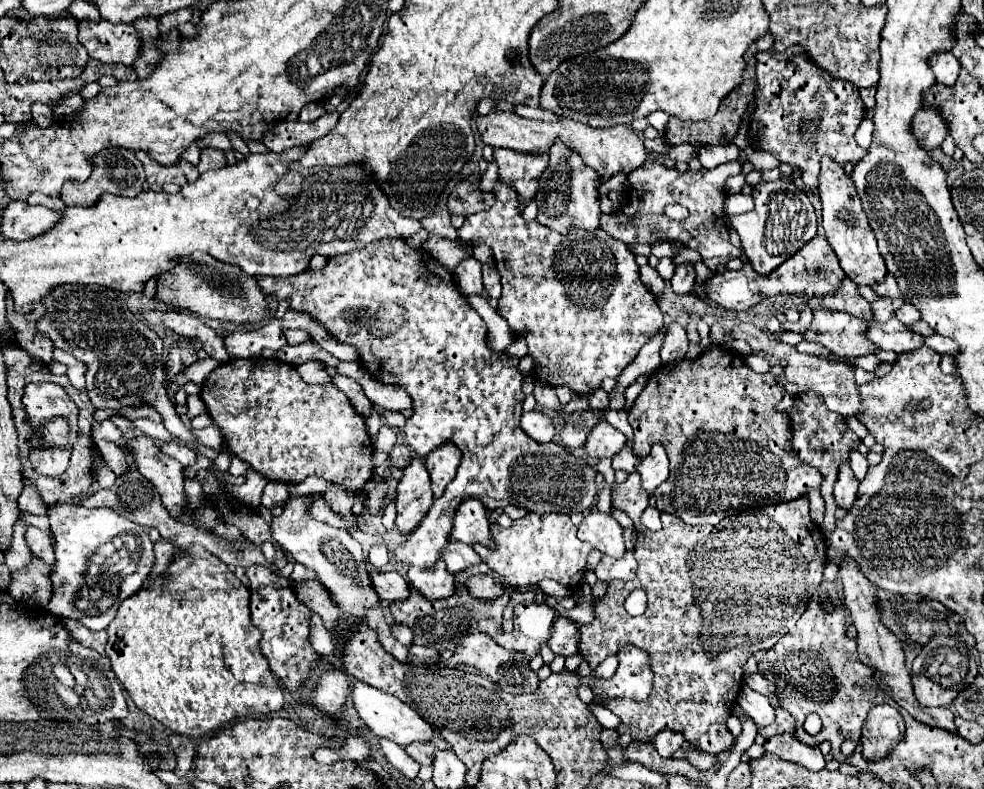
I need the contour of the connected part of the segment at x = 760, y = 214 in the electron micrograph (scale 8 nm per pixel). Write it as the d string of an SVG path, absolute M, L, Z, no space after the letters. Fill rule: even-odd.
M779 179L771 183L757 183L753 187L755 209L729 217L731 227L741 237L743 253L759 275L771 273L787 257L791 257L791 253L767 253L767 201L771 201L771 193L779 193Z

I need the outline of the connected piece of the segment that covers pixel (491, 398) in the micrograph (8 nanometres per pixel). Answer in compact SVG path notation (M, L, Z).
M401 237L397 239L381 239L377 243L371 243L363 249L355 249L351 253L345 253L345 255L339 255L339 257L333 257L327 261L327 265L319 271L313 271L313 269L307 269L299 275L291 275L291 277L257 277L259 279L259 285L263 289L265 295L273 295L277 301L281 299L291 299L291 309L295 311L305 311L313 317L317 317L321 321L321 325L331 333L335 335L339 341L345 341L349 345L355 345L357 351L359 351L359 359L361 363L367 367L367 371L371 373L373 379L381 381L381 383L387 383L387 385L399 385L403 389L409 391L409 395L413 397L415 401L415 407L413 407L413 417L407 419L407 425L405 425L405 437L407 437L407 443L415 449L417 455L425 457L427 453L431 453L433 449L441 447L443 443L453 443L459 447L461 451L461 465L457 469L457 477L447 485L445 493L433 501L429 513L425 515L425 519L421 521L421 525L411 533L411 537L399 545L395 549L395 557L403 563L403 565L417 565L417 567L433 567L435 561L439 561L439 553L443 553L443 545L447 545L447 541L451 539L451 529L453 529L453 515L455 515L455 509L459 507L459 503L467 501L467 499L479 499L489 511L497 509L497 507L507 507L507 505L517 505L517 507L523 507L525 511L529 513L537 513L537 515L545 515L545 513L563 513L563 515L571 515L571 513L585 513L593 507L593 501L599 493L597 489L597 483L595 483L595 475L597 471L581 457L575 457L573 453L569 453L567 449L563 449L563 445L555 443L555 441L549 441L549 443L537 443L537 441L531 441L531 437L527 437L527 433L523 433L521 425L519 425L519 419L521 419L521 405L525 401L525 393L523 393L523 381L525 377L519 373L517 365L519 365L519 357L513 357L513 355L505 355L505 353L497 353L497 351L491 351L487 347L487 327L485 327L485 321L477 315L477 311L465 301L465 297L459 293L451 273L439 265L435 259L423 255L421 251L417 249L411 249Z

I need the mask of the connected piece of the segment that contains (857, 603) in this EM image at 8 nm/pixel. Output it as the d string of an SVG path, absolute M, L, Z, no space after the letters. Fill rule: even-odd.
M849 557L839 565L841 571L841 581L843 581L843 589L845 589L845 607L849 609L851 613L851 621L853 625L857 627L857 651L859 651L859 659L877 669L875 671L875 679L877 683L881 685L881 689L885 689L899 707L907 709L907 713L921 721L921 723L927 723L927 725L937 725L937 727L943 727L947 731L955 731L955 723L953 723L953 711L943 707L943 709L927 709L927 707L921 707L913 695L913 685L911 685L911 675L907 673L905 669L905 653L903 653L903 645L901 641L881 623L881 617L879 617L879 609L877 609L877 589L875 585L871 585L871 581L867 581L867 577L863 577L863 573L857 569L855 561L851 561Z

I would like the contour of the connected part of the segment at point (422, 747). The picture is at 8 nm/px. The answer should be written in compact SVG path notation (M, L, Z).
M437 737L437 739L433 739L433 741L429 741L429 743L411 743L411 745L405 747L405 751L421 766L431 765L431 763L433 763L431 757L433 757L433 753L439 751L439 749L451 749L451 745L449 745L445 739Z

